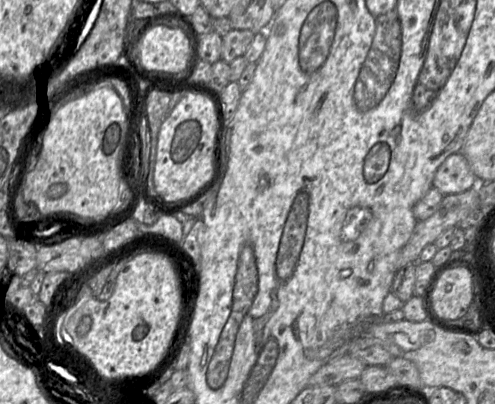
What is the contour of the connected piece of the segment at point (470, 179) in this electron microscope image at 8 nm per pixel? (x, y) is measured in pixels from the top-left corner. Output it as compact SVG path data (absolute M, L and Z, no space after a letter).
M462 152L449 155L436 170L433 187L443 195L458 194L478 186L466 157Z

